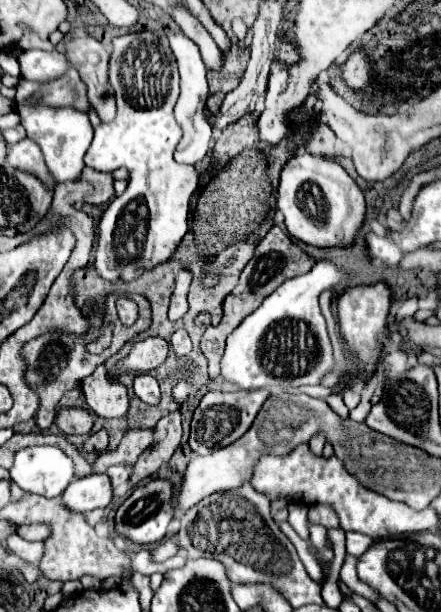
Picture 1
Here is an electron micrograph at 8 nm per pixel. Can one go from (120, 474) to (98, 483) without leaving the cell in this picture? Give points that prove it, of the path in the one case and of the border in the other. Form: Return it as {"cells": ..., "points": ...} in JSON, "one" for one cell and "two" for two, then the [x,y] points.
{"cells":"two","points":[[106,473],[107,476],[109,476],[109,478],[111,479],[113,490],[113,498],[108,507]]}

